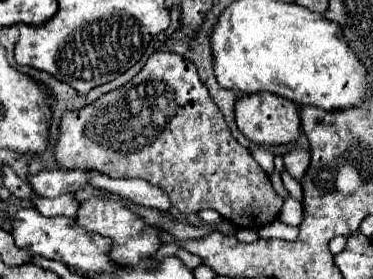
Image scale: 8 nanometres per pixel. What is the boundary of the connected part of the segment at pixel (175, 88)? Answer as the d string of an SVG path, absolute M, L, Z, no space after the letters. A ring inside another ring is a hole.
M154 52L140 74L126 86L104 94L82 110L66 112L60 124L56 160L60 168L88 168L110 178L142 178L162 188L172 206L182 214L212 208L240 228L258 230L270 224L284 204L274 192L268 174L230 134L222 112L200 82L196 66L180 54L170 52Z

